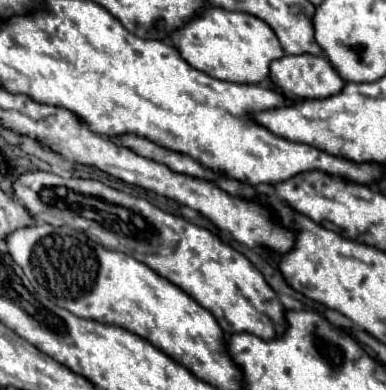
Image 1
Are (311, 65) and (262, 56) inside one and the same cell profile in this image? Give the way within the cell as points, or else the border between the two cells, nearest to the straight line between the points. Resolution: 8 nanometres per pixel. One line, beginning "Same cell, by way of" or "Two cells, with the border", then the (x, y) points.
Two cells, with the border (268, 81), (269, 68), (272, 64), (272, 61), (280, 60), (283, 56), (286, 55)

